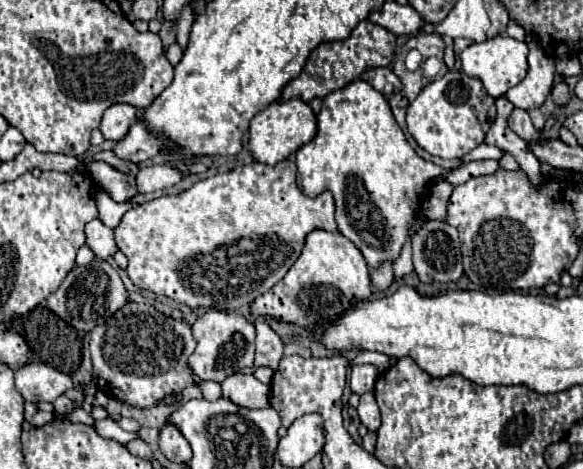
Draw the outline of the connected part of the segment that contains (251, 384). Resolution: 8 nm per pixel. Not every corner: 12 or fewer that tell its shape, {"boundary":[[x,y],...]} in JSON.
{"boundary":[[230,375],[226,399],[248,409],[270,405],[270,387],[254,375]]}

